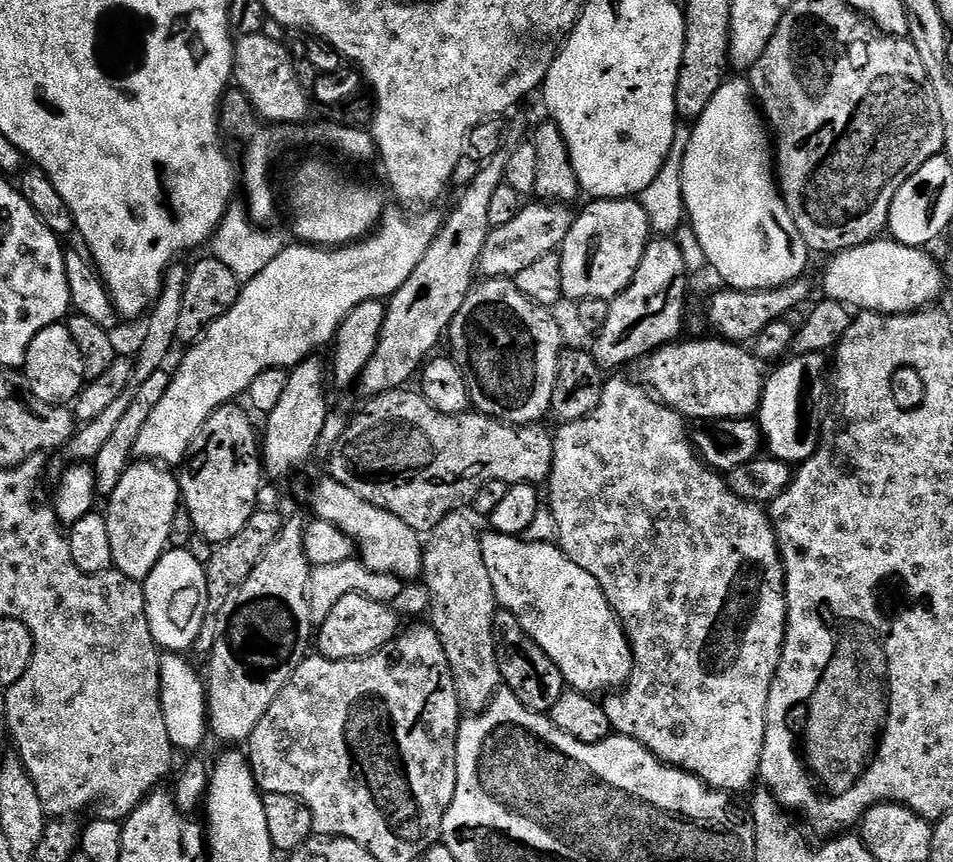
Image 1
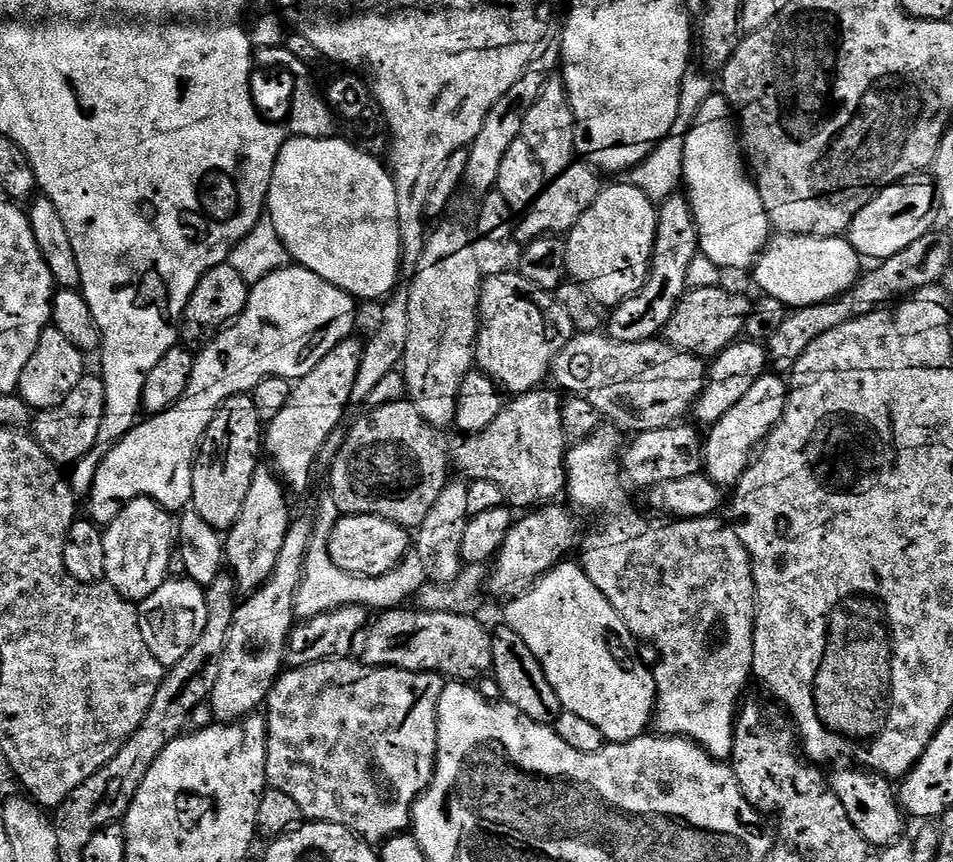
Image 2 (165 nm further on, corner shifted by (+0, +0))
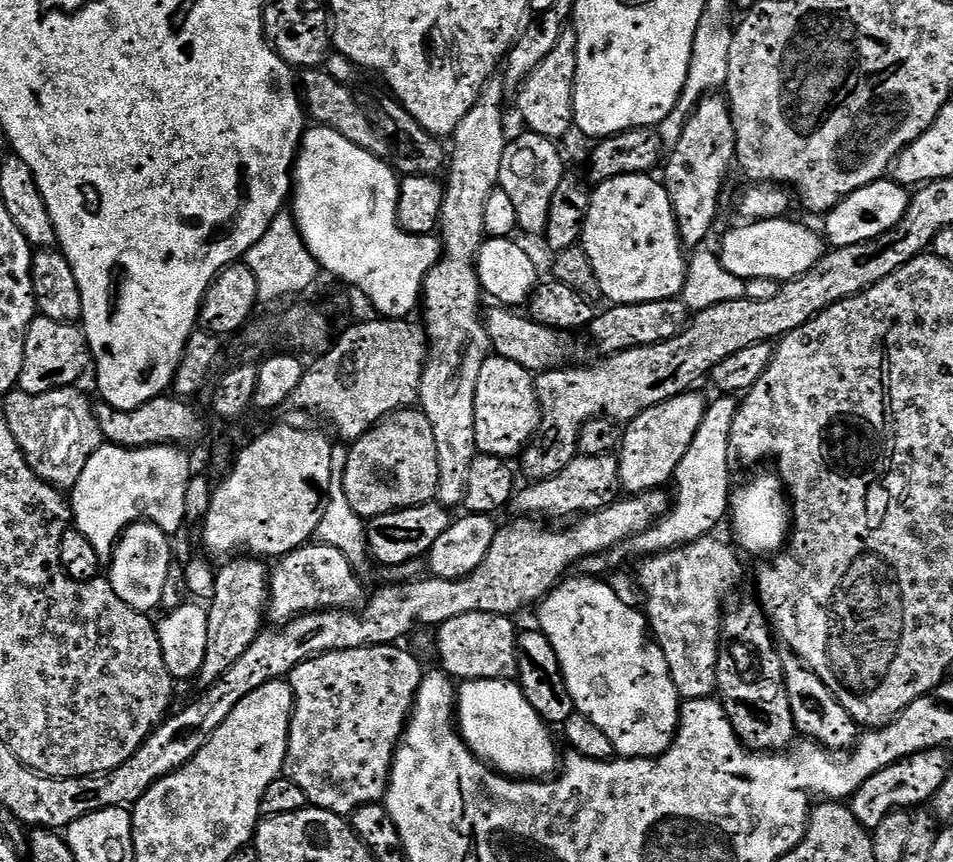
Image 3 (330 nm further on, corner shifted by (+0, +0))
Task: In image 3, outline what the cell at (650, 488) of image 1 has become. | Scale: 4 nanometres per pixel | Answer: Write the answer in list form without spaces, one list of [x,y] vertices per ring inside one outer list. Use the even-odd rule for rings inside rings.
[[[711,535],[702,537],[701,540],[695,540],[693,544],[686,544],[683,548],[673,548],[671,552],[665,552],[662,556],[664,568],[644,568],[640,572],[640,588],[644,591],[644,596],[648,601],[642,604],[643,611],[648,618],[648,627],[651,635],[657,644],[660,645],[662,654],[666,654],[666,662],[670,666],[670,678],[674,678],[674,686],[678,690],[681,701],[686,700],[707,700],[716,692],[716,667],[718,666],[718,650],[720,649],[720,621],[724,618],[726,603],[724,604],[724,595],[732,592],[740,584],[740,560],[723,544],[720,540],[712,540]]]

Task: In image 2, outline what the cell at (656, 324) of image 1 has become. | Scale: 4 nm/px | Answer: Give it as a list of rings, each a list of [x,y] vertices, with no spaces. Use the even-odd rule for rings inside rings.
[[[677,194],[666,198],[656,213],[656,246],[652,251],[652,269],[648,281],[636,296],[626,298],[611,309],[606,320],[607,335],[622,342],[655,340],[663,333],[666,322],[674,314],[678,302],[689,291],[690,264],[700,252],[700,230],[692,201],[687,195]]]

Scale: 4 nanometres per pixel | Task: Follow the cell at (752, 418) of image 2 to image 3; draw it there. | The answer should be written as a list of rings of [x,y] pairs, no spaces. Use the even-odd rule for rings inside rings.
[[[724,394],[707,405],[702,418],[702,426],[698,426],[698,434],[694,434],[694,442],[690,442],[690,450],[686,450],[686,458],[678,466],[674,477],[676,492],[672,507],[668,509],[660,520],[659,524],[646,529],[642,534],[632,537],[623,546],[612,549],[607,555],[591,556],[582,562],[582,568],[587,575],[591,577],[603,577],[604,571],[608,568],[608,560],[612,564],[620,564],[627,556],[656,556],[659,557],[665,552],[671,552],[673,548],[683,548],[686,544],[693,544],[695,540],[701,540],[702,537],[715,533],[715,528],[719,526],[720,519],[727,517],[730,512],[730,487],[728,488],[728,443],[730,442],[730,430],[734,422],[734,414],[738,407],[738,400],[735,395]]]

